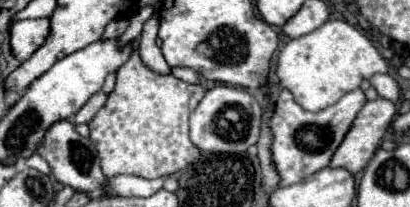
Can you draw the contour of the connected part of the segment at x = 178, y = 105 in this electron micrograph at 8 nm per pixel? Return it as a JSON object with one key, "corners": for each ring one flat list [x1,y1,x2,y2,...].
{"corners":[[133,40,133,48,133,56,117,70,115,90,89,124,89,138,99,152,101,170,107,178,119,174,161,178,185,170,199,158,199,150,189,140,187,122,205,90,199,84,187,84,171,74,161,76,151,72,141,64,137,40]]}

